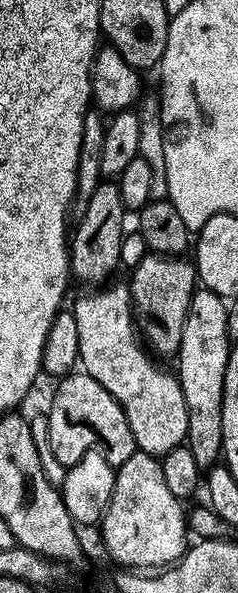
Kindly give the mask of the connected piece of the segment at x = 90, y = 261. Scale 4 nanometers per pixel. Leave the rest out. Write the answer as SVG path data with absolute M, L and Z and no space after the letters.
M103 181L99 183L96 193L92 193L92 201L88 201L88 209L84 209L84 217L77 220L76 226L73 228L72 234L68 239L70 249L70 273L75 280L79 279L82 283L90 283L86 285L102 285L111 278L110 274L114 270L119 270L122 258L120 257L120 245L122 244L122 236L124 228L122 228L122 215L124 216L124 208L122 206L122 188L117 182Z

